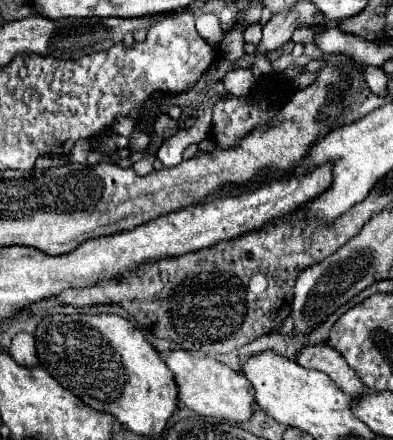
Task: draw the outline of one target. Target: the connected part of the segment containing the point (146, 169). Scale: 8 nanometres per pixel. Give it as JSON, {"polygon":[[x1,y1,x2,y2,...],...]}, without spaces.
{"polygon":[[146,154,142,160,138,160,138,162,134,162,133,169,140,174,140,176,146,176,154,170,154,158,156,158,156,154]]}

